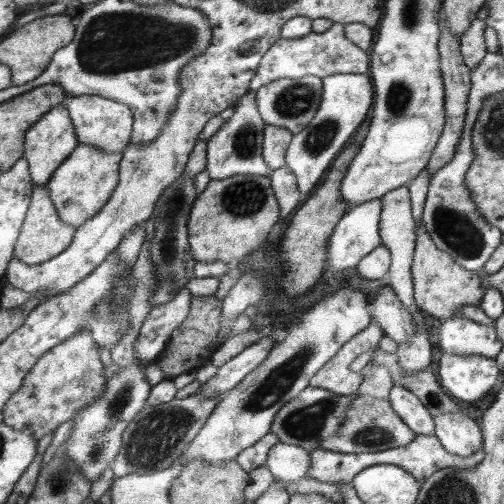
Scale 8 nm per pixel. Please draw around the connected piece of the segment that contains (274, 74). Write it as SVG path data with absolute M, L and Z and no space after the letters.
M333 23L326 32L310 33L295 39L280 37L261 56L258 76L251 81L250 91L257 91L261 86L279 78L302 78L312 75L323 79L331 74L367 74L370 68L370 52L362 50L348 40L344 27L343 24Z

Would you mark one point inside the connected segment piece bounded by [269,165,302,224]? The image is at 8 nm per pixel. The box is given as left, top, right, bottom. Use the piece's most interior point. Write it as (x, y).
(283, 181)

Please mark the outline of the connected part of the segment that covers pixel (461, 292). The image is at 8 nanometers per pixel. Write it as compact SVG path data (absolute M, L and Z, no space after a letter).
M423 221L415 223L416 241L411 265L413 297L421 310L438 319L440 323L460 315L465 306L479 306L483 299L482 277L476 271L466 270L434 245Z

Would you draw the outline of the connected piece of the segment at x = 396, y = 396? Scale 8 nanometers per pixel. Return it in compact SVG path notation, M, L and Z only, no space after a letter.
M395 384L389 392L390 406L415 434L435 434L434 417L419 398L402 385Z

